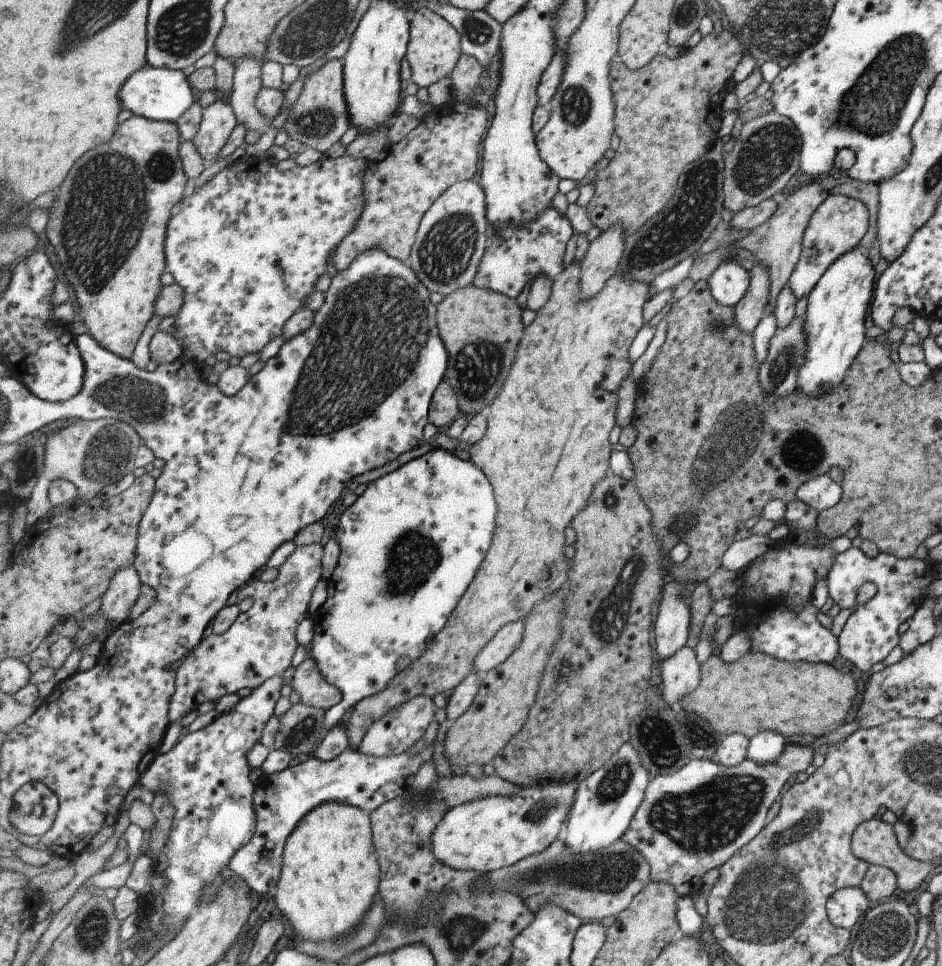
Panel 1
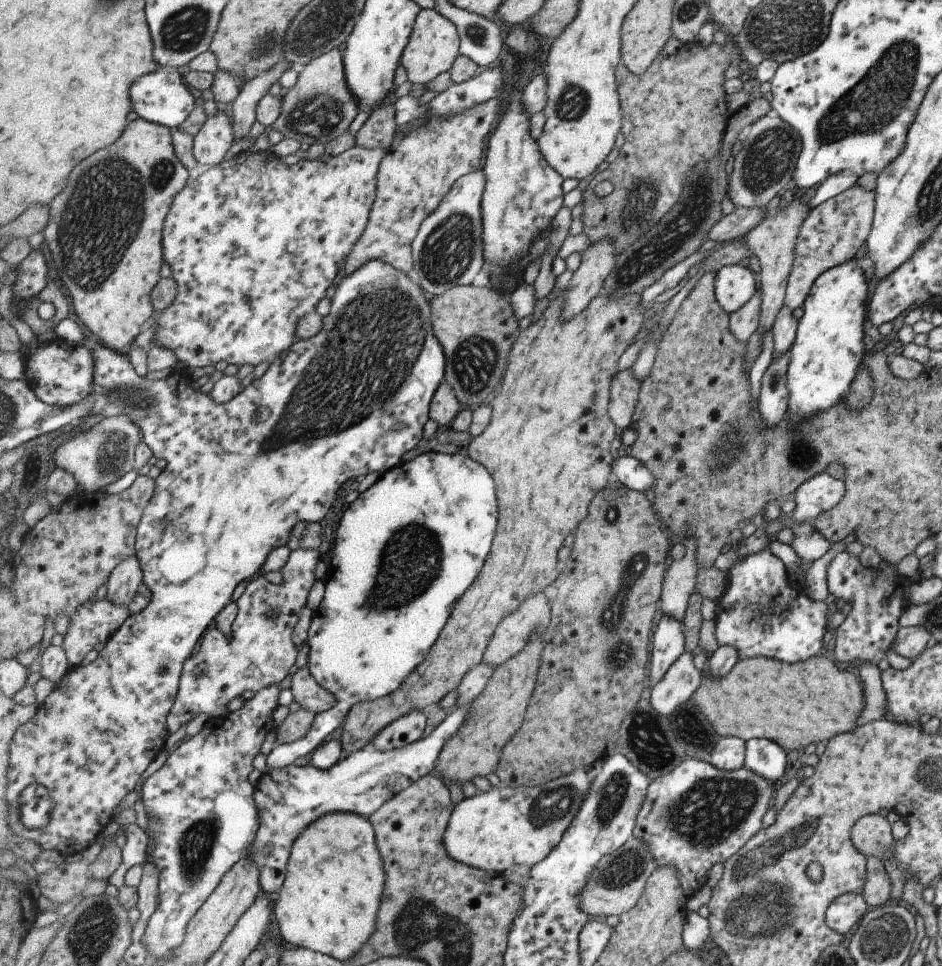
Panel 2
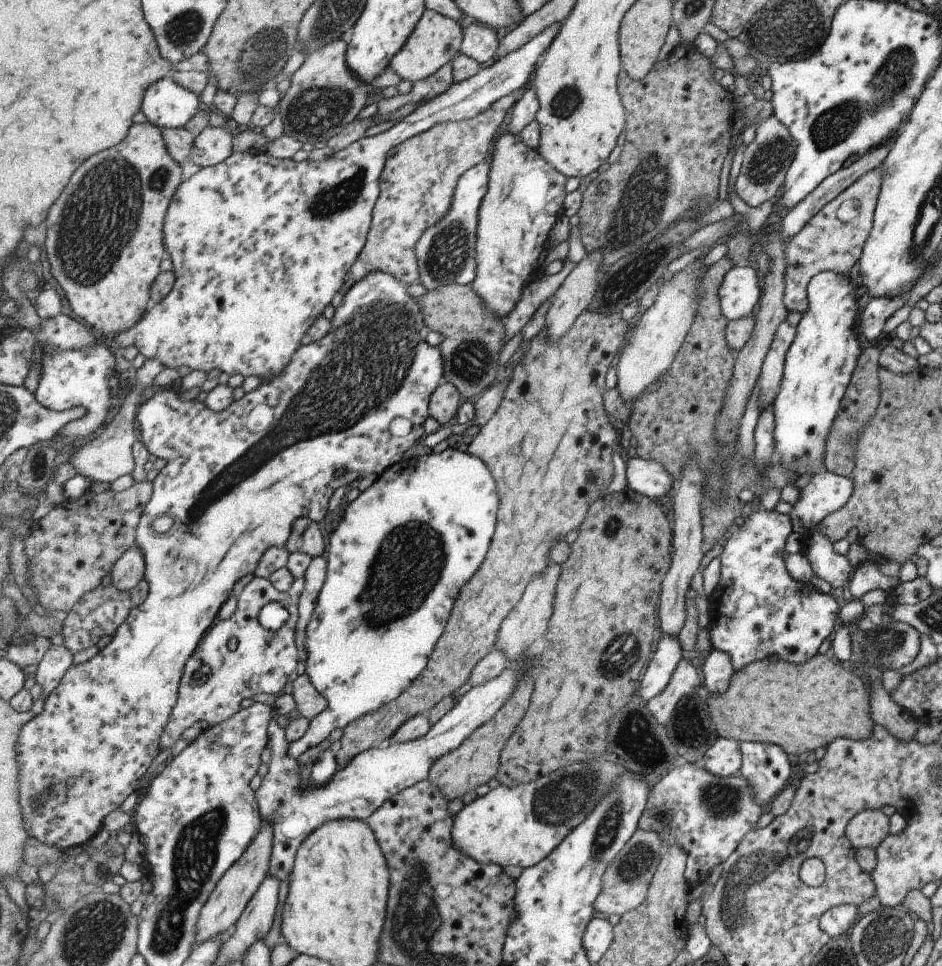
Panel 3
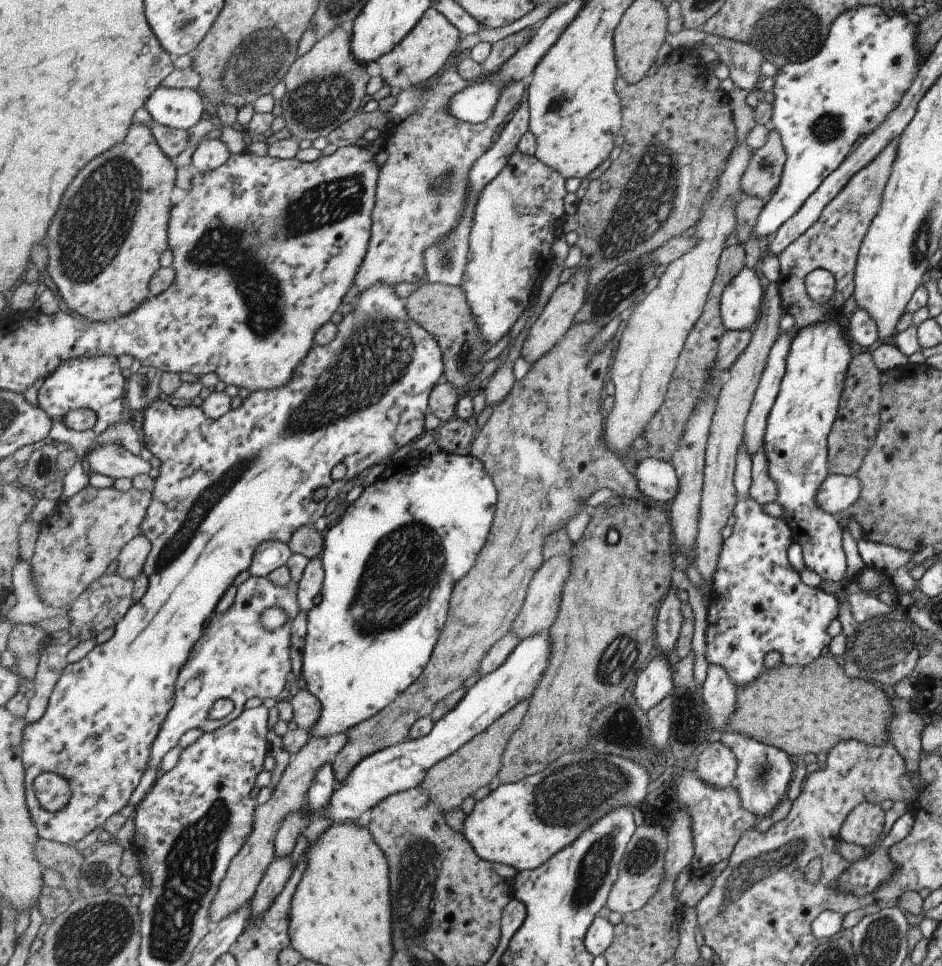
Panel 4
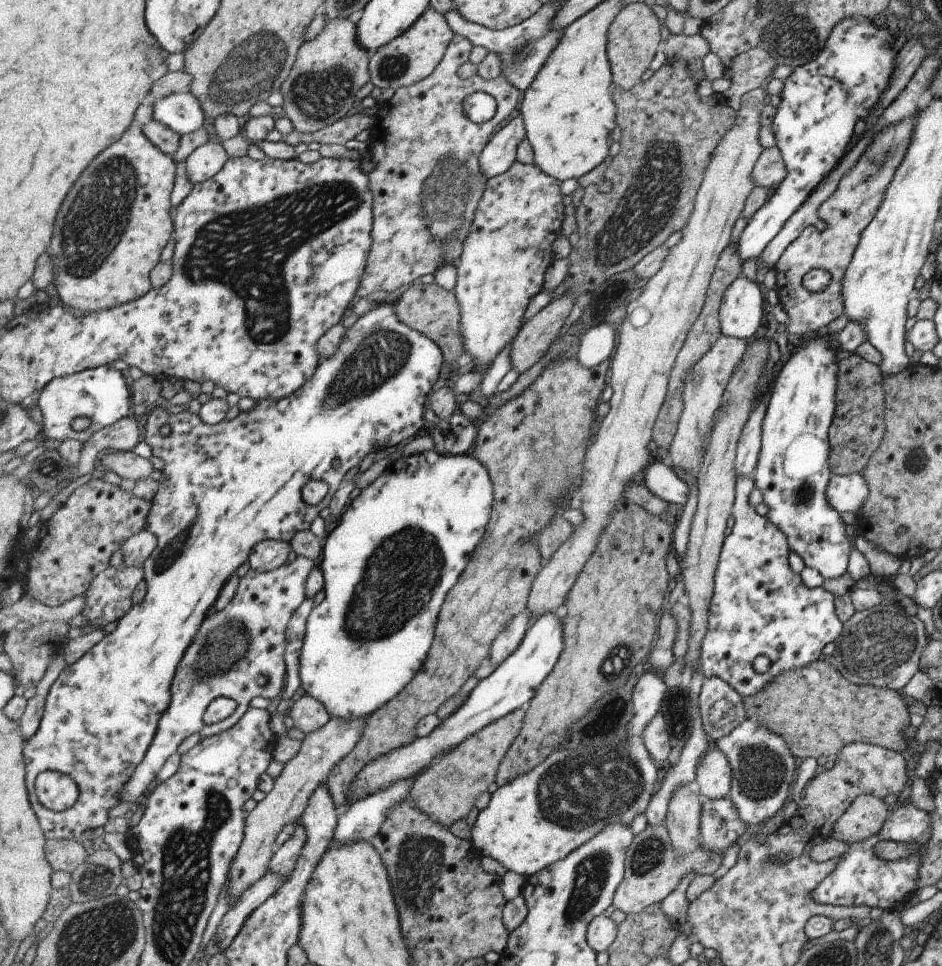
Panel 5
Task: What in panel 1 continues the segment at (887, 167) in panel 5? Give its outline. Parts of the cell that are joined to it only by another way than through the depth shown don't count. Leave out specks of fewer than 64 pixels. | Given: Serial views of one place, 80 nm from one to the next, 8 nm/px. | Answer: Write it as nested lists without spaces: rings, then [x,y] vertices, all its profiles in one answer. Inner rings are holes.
[[[831,194],[821,201],[807,220],[807,226],[801,236],[799,258],[788,278],[787,286],[789,286],[789,292],[795,296],[795,300],[809,294],[824,270],[827,270],[845,252],[858,246],[859,240],[867,232],[868,224],[867,208],[863,202],[855,198],[843,194]]]

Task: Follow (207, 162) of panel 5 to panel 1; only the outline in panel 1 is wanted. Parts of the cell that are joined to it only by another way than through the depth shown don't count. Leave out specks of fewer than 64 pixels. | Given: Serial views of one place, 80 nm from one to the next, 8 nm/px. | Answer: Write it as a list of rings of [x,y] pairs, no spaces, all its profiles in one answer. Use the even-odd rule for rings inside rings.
[[[217,100],[204,110],[202,124],[194,139],[201,158],[215,161],[219,158],[238,126],[237,116],[229,100]]]

